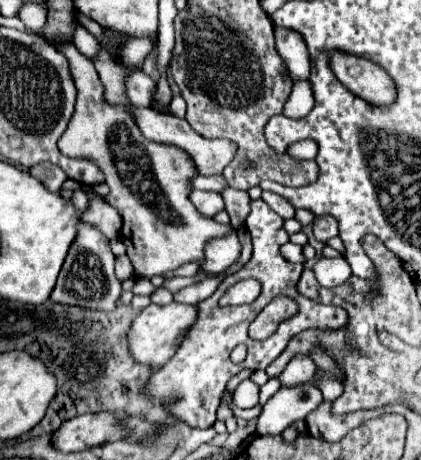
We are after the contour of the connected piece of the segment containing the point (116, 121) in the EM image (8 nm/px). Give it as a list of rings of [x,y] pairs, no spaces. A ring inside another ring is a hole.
[[[54,44],[70,62],[72,80],[78,90],[74,116],[58,140],[60,152],[66,156],[86,156],[100,164],[110,192],[106,202],[114,206],[122,216],[120,240],[128,250],[128,258],[134,266],[134,278],[152,278],[168,270],[176,270],[186,262],[204,262],[206,240],[224,238],[234,228],[230,224],[218,224],[204,218],[188,200],[188,180],[196,176],[196,168],[186,152],[154,144],[146,140],[132,116],[124,108],[116,108],[104,102],[102,82],[94,70],[94,64],[78,52],[74,44]]]

